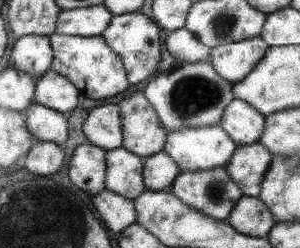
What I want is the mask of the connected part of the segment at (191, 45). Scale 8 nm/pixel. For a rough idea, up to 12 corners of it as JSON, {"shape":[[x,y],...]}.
{"shape":[[184,28],[164,46],[176,64],[208,60],[210,49]]}

